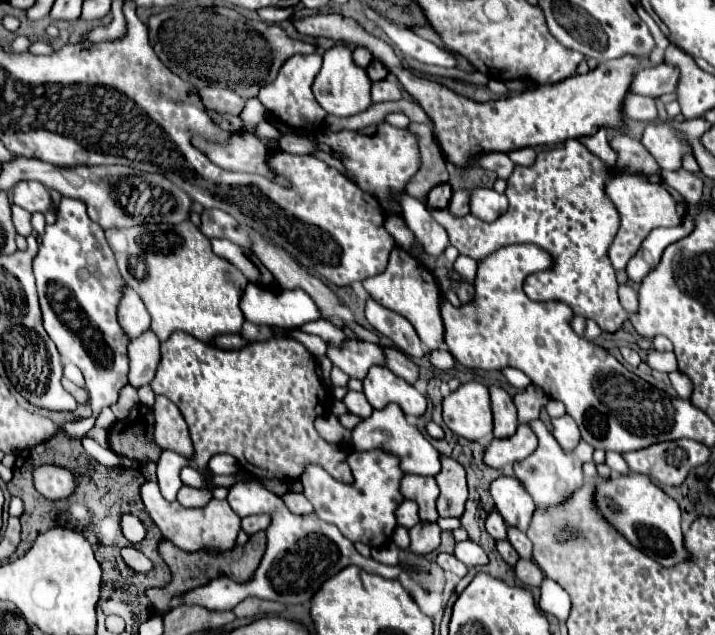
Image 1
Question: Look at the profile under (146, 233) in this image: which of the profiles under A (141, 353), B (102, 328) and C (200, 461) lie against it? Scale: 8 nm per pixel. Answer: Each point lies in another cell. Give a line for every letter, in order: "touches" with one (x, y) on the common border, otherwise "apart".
A: touches (156, 335)
B: touches (114, 258)
C: touches (186, 333)

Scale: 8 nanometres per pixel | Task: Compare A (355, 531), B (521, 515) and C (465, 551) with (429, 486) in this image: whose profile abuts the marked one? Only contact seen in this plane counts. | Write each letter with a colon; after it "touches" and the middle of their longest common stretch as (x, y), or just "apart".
A: touches (399, 487)
B: apart
C: apart

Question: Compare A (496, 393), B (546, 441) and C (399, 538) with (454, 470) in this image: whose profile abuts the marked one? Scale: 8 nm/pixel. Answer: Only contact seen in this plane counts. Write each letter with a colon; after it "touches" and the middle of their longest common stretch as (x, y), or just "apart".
A: apart
B: apart
C: apart

